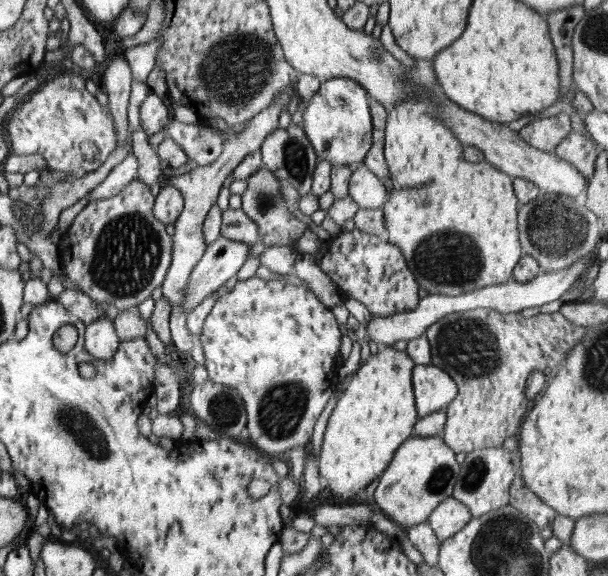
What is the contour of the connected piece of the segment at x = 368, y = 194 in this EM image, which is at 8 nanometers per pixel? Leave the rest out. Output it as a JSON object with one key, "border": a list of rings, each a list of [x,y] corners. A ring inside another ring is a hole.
{"border":[[[364,163],[353,170],[349,182],[349,197],[352,197],[361,209],[380,208],[388,199],[386,187]]]}

